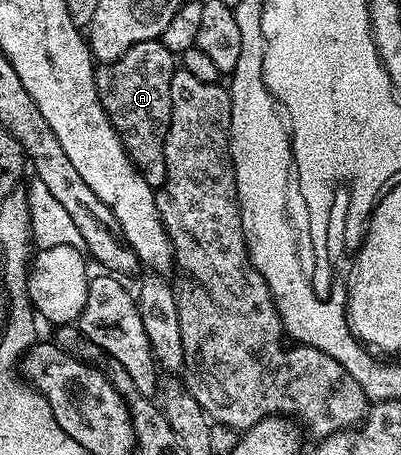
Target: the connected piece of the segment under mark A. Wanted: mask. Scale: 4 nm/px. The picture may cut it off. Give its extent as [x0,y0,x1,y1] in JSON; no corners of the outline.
[96,39,177,189]

